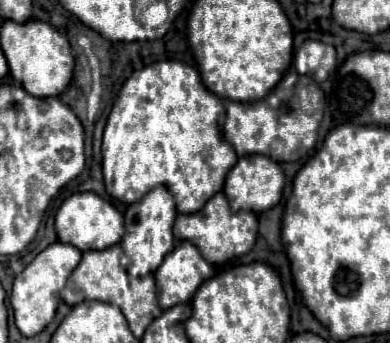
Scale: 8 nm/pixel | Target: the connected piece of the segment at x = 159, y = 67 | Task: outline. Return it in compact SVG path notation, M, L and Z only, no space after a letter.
M158 61L150 67L134 71L122 85L104 129L102 171L106 193L130 205L138 203L138 199L142 199L142 195L146 195L150 189L164 185L174 195L178 213L200 211L212 195L222 191L222 183L230 167L234 167L238 161L234 149L220 131L218 121L222 119L222 99L204 87L200 73L194 67L180 61Z

